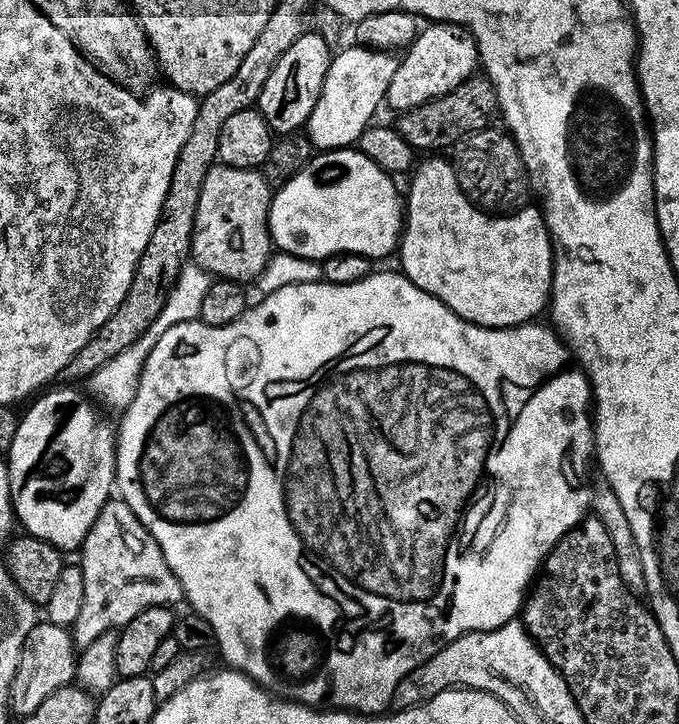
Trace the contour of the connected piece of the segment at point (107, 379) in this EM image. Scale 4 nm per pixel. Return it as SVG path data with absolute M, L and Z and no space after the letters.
M195 262L185 263L184 268L179 272L175 286L171 288L170 294L167 296L166 305L162 308L158 318L151 323L149 329L137 342L131 346L126 346L117 357L112 358L110 362L98 369L88 379L88 386L92 392L91 395L99 402L116 408L118 412L131 407L134 398L137 396L137 388L140 385L141 372L144 369L145 360L150 354L150 350L157 344L158 338L170 330L170 327L177 325L178 322L190 321L197 319L201 312L202 301L212 278L209 272Z

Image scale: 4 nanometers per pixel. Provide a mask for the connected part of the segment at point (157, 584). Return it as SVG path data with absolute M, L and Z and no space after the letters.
M110 498L102 506L94 526L78 549L78 567L84 582L82 610L72 628L77 645L91 644L100 634L124 628L142 610L181 603L184 588L170 570L152 532L122 498Z

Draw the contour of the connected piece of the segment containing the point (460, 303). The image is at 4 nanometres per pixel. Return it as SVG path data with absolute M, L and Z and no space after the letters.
M424 158L424 160L415 165L411 173L412 185L406 192L406 219L403 223L403 235L400 238L398 247L398 257L400 256L399 271L403 272L404 277L414 286L418 286L426 294L438 297L447 308L454 314L458 314L463 320L469 320L471 324L476 324L480 328L515 328L517 324L527 324L535 321L540 311L545 311L552 295L552 237L548 234L548 228L544 224L544 214L539 207L531 208L525 206L511 214L489 214L481 210L468 198L468 194L460 189L460 183L456 177L456 169L453 161L436 160L440 158Z

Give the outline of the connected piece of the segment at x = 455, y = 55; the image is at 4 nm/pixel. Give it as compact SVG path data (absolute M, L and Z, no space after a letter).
M432 22L429 25L429 28L428 25L421 27L416 33L416 41L408 45L399 57L394 78L390 78L386 104L393 108L393 113L408 112L427 100L444 96L450 90L462 86L462 82L471 76L477 75L480 52L468 29L459 24L443 22Z

